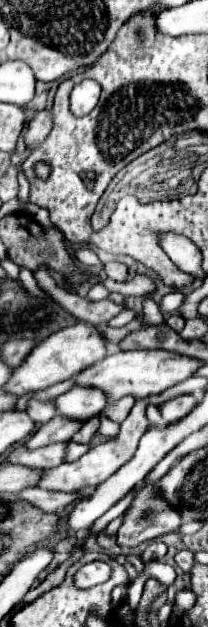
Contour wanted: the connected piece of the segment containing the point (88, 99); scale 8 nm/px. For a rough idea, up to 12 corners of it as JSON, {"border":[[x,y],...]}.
{"border":[[82,80],[70,94],[74,116],[94,110],[100,84]]}

